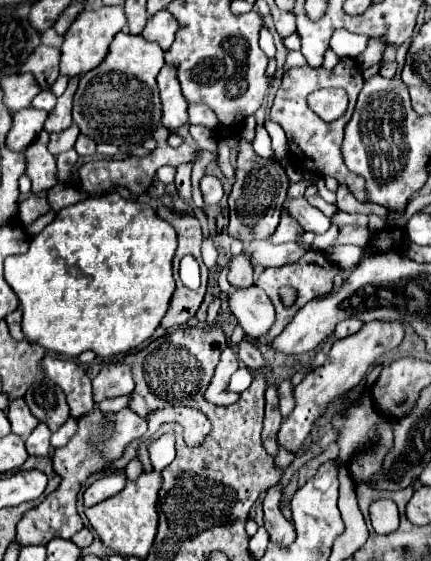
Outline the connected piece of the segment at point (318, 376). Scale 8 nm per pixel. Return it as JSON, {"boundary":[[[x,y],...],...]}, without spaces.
{"boundary":[[[370,321],[364,323],[364,327],[344,339],[338,339],[330,353],[328,359],[322,367],[310,371],[300,385],[294,387],[294,399],[296,399],[296,407],[292,409],[292,413],[282,421],[282,427],[278,431],[278,445],[286,451],[296,453],[302,443],[310,437],[316,421],[324,415],[324,411],[328,409],[328,405],[336,399],[340,399],[342,395],[346,395],[352,387],[356,387],[362,377],[366,375],[368,367],[374,365],[386,351],[398,347],[402,343],[404,337],[404,325],[400,323],[384,323],[384,321]]]}

